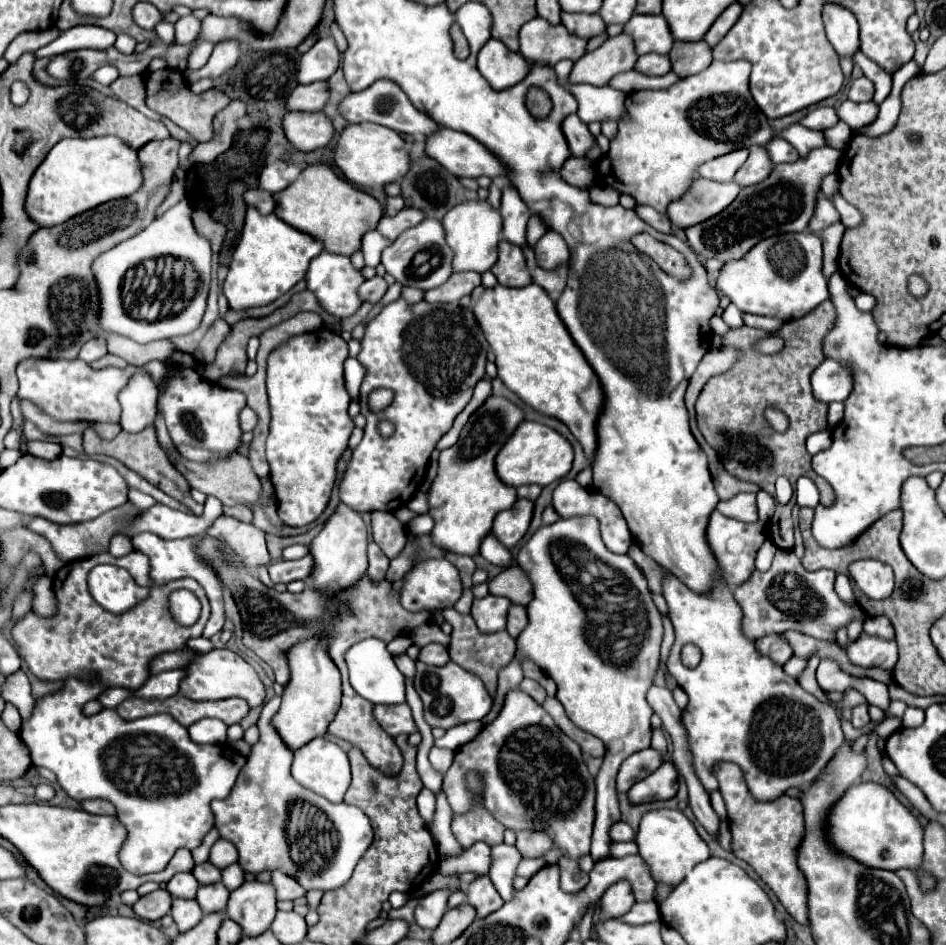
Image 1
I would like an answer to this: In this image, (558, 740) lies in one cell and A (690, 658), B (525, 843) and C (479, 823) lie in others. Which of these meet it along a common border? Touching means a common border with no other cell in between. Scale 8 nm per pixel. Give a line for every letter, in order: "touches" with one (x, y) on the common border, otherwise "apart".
A: apart
B: touches (539, 828)
C: touches (483, 798)

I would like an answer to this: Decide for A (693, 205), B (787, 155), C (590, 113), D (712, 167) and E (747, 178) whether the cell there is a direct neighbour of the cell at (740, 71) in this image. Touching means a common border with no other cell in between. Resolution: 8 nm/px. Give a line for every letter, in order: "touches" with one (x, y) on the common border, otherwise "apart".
A: touches (681, 194)
B: touches (769, 140)
C: touches (625, 109)
D: touches (717, 156)
E: touches (757, 145)

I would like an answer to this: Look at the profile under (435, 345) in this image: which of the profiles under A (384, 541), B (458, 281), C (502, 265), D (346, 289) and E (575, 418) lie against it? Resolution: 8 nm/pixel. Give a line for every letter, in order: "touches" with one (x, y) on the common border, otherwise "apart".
A: touches (382, 510)
B: touches (439, 302)
C: apart
D: apart
E: touches (480, 329)

